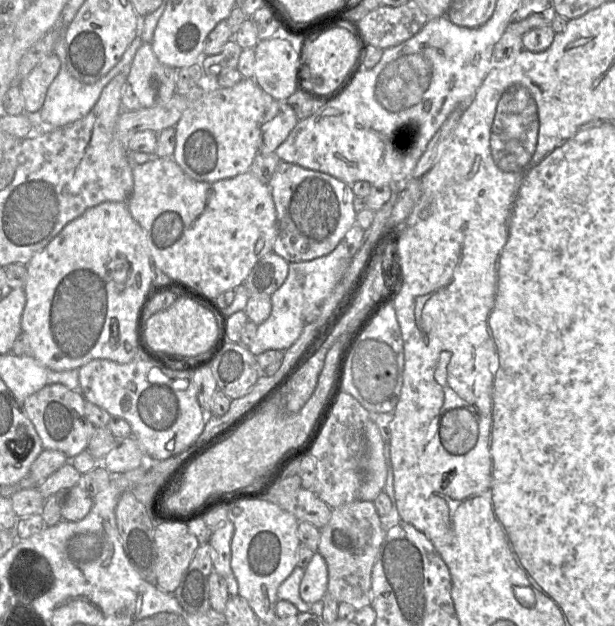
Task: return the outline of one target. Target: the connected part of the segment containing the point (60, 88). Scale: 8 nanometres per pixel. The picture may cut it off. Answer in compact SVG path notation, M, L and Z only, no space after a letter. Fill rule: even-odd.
M62 35L61 38L57 41L54 52L54 54L56 54L60 59L60 71L48 88L44 104L39 111L40 118L55 128L62 128L81 120L92 110L92 108L97 103L104 87L115 76L118 74L126 74L128 76L130 65L142 43L143 41L141 37L136 36L124 52L120 61L103 78L93 84L84 84L74 78L68 69L66 59L66 41Z

